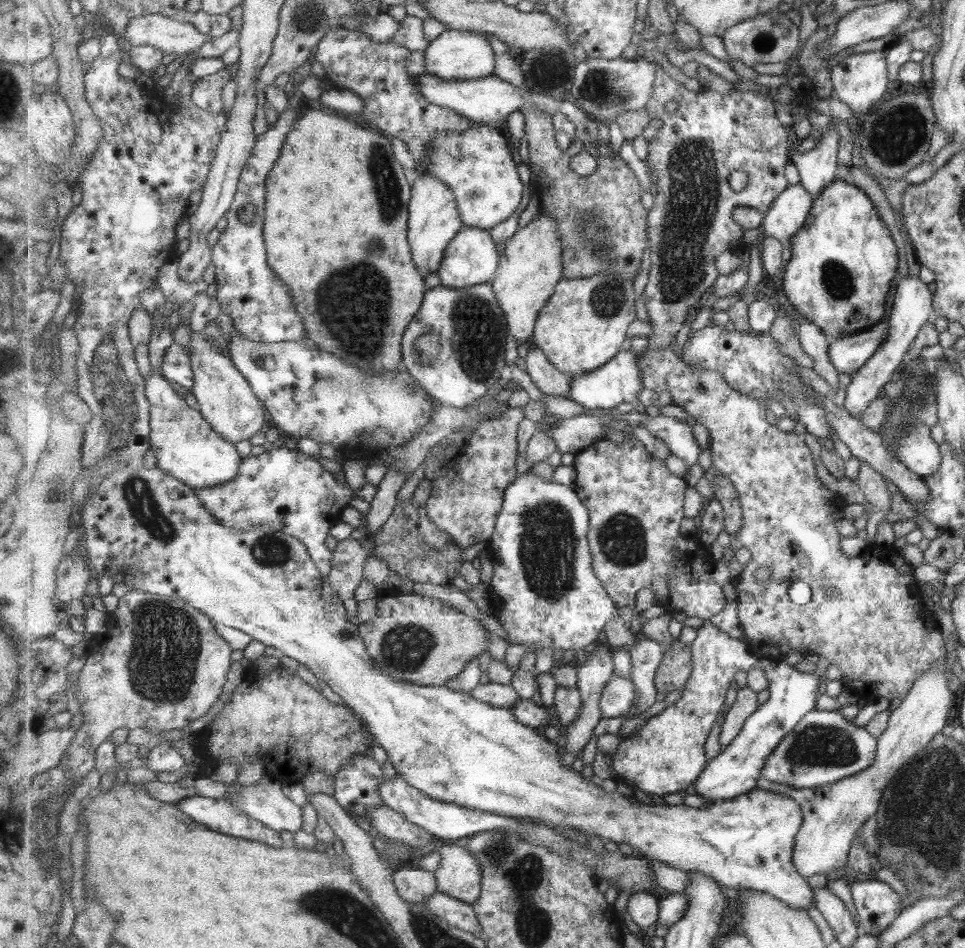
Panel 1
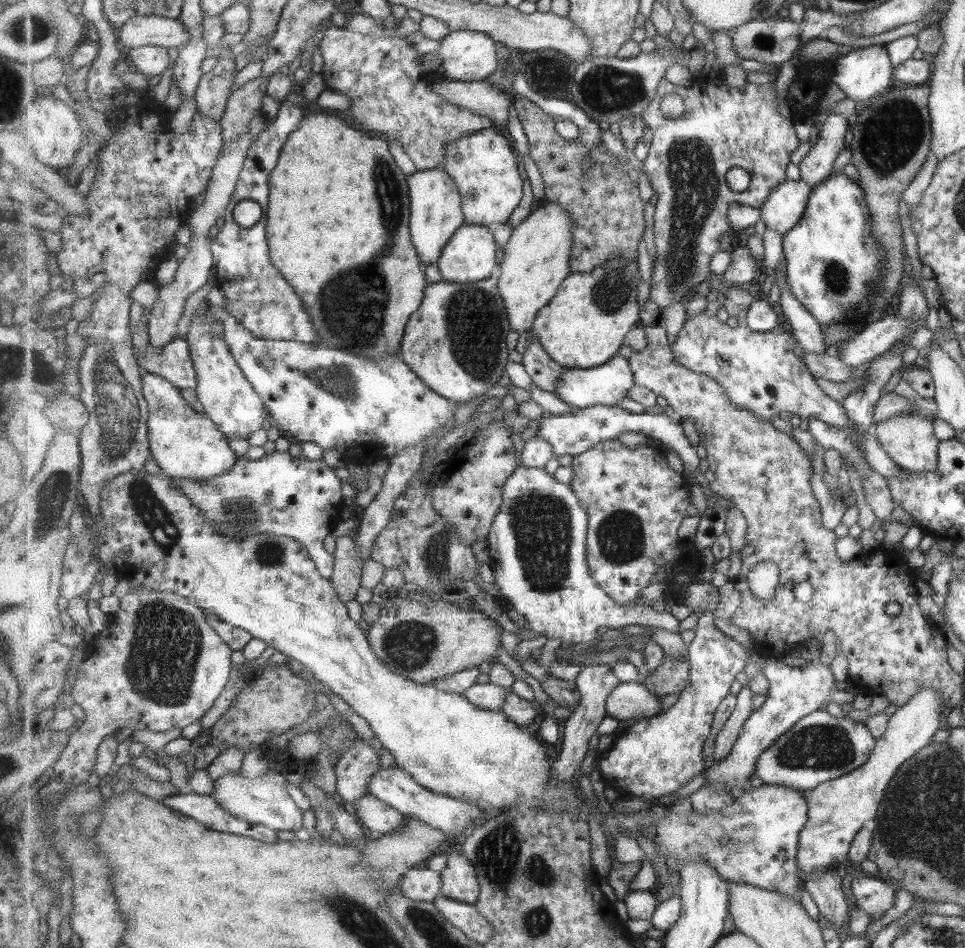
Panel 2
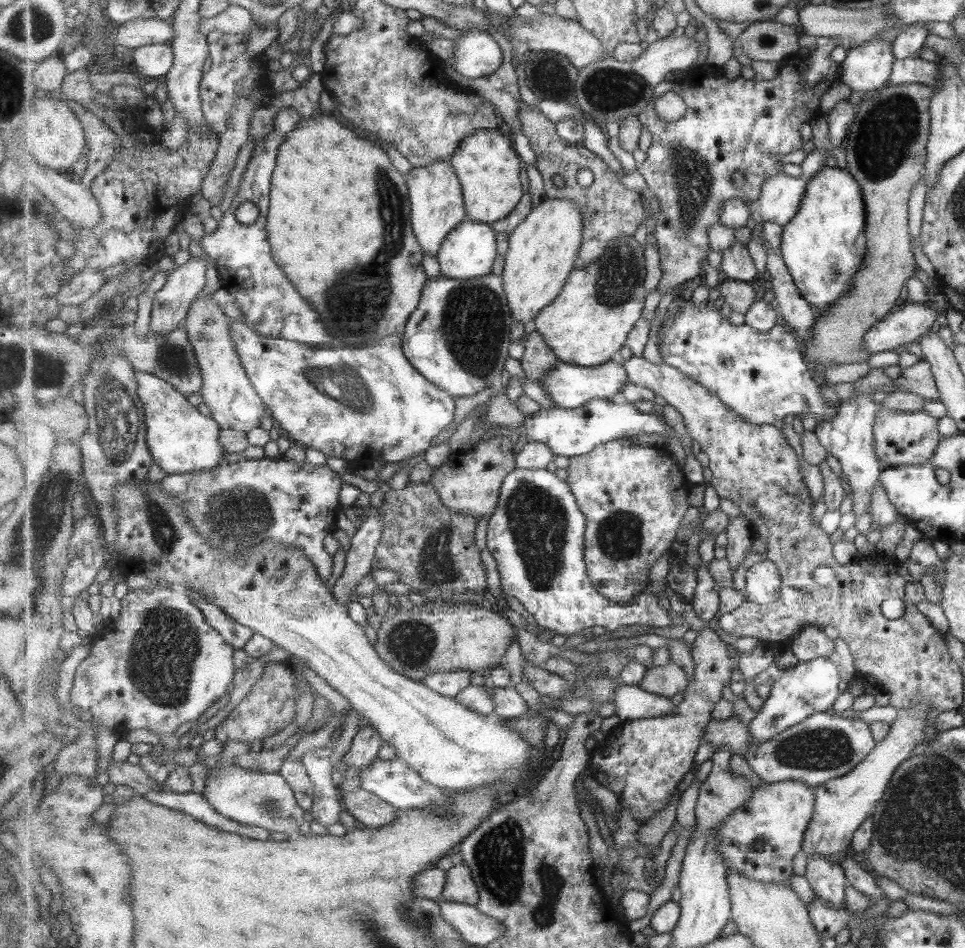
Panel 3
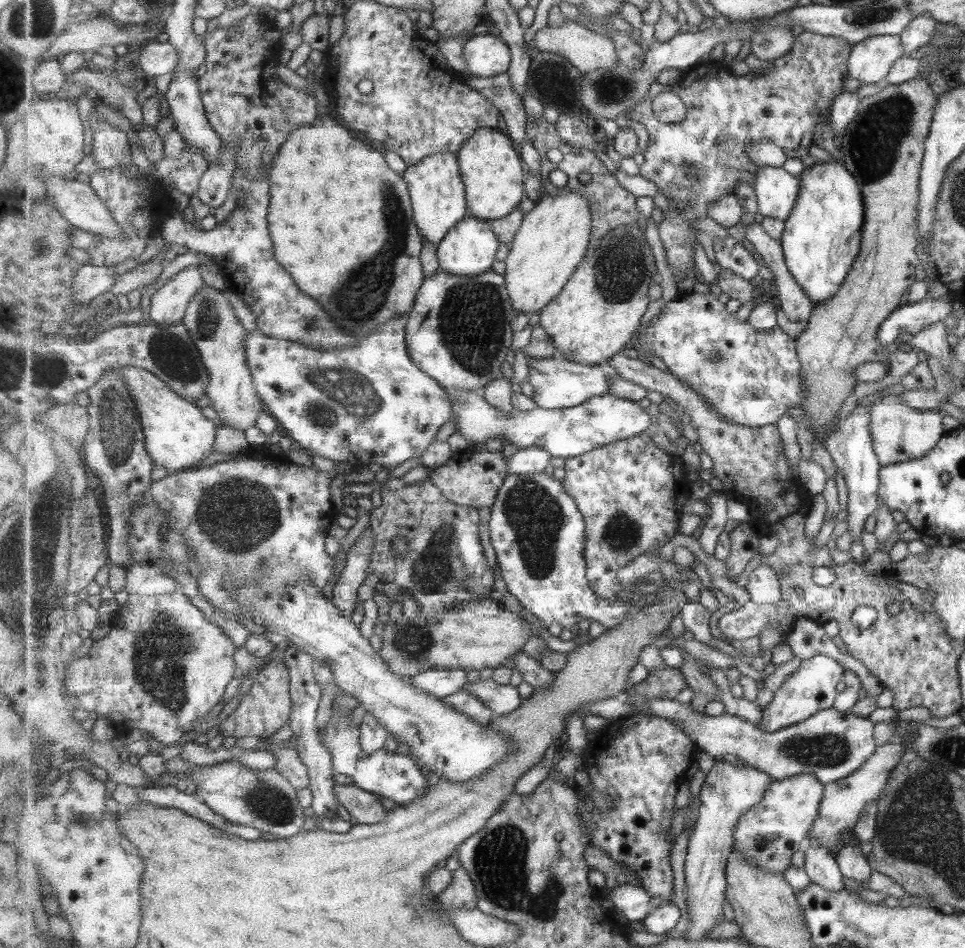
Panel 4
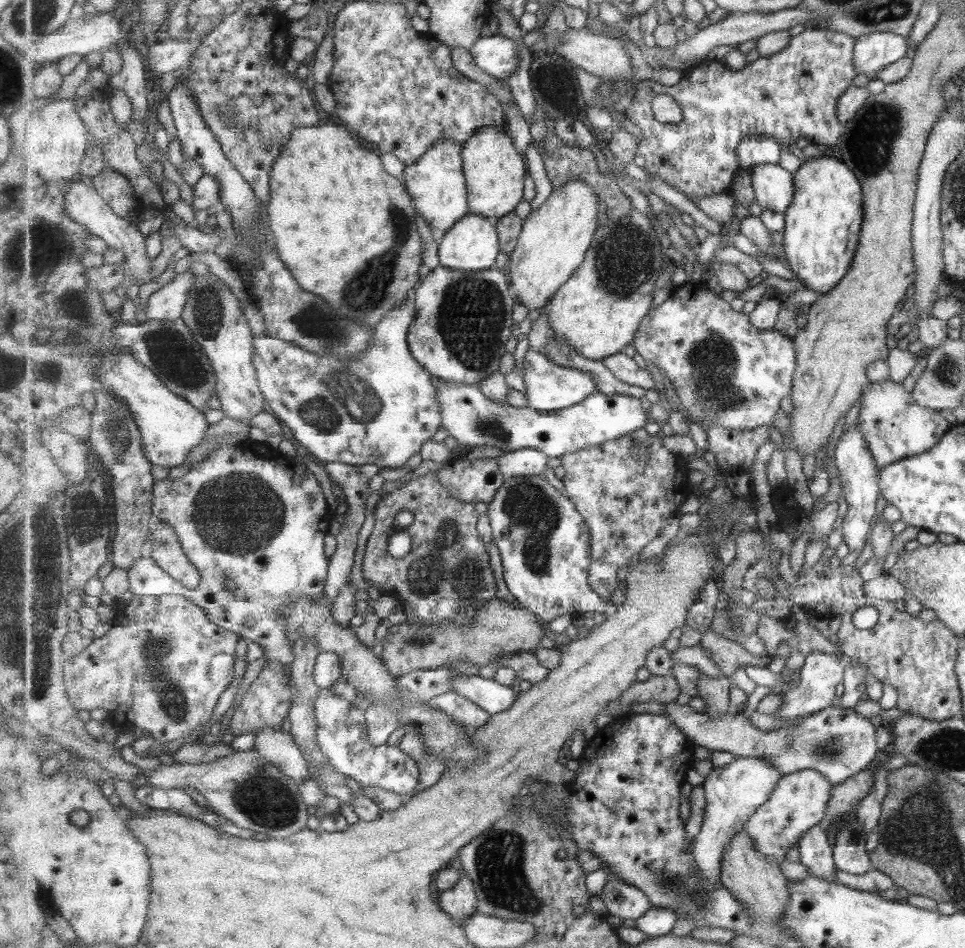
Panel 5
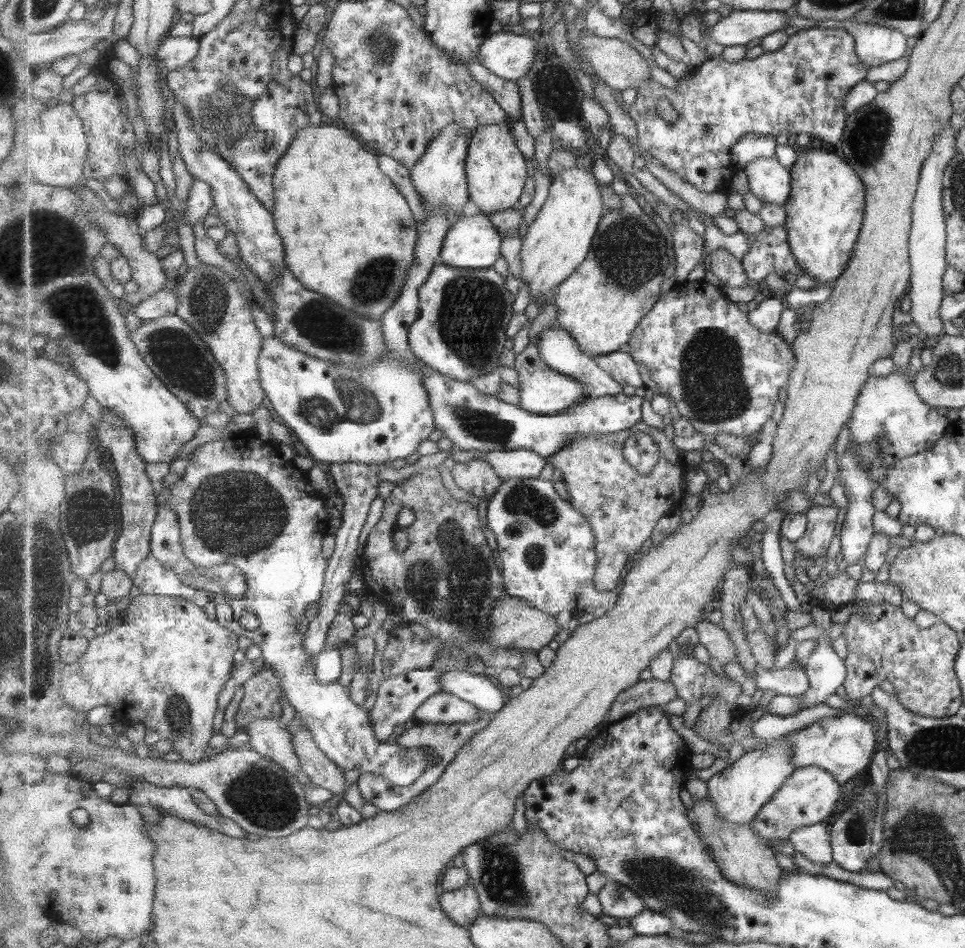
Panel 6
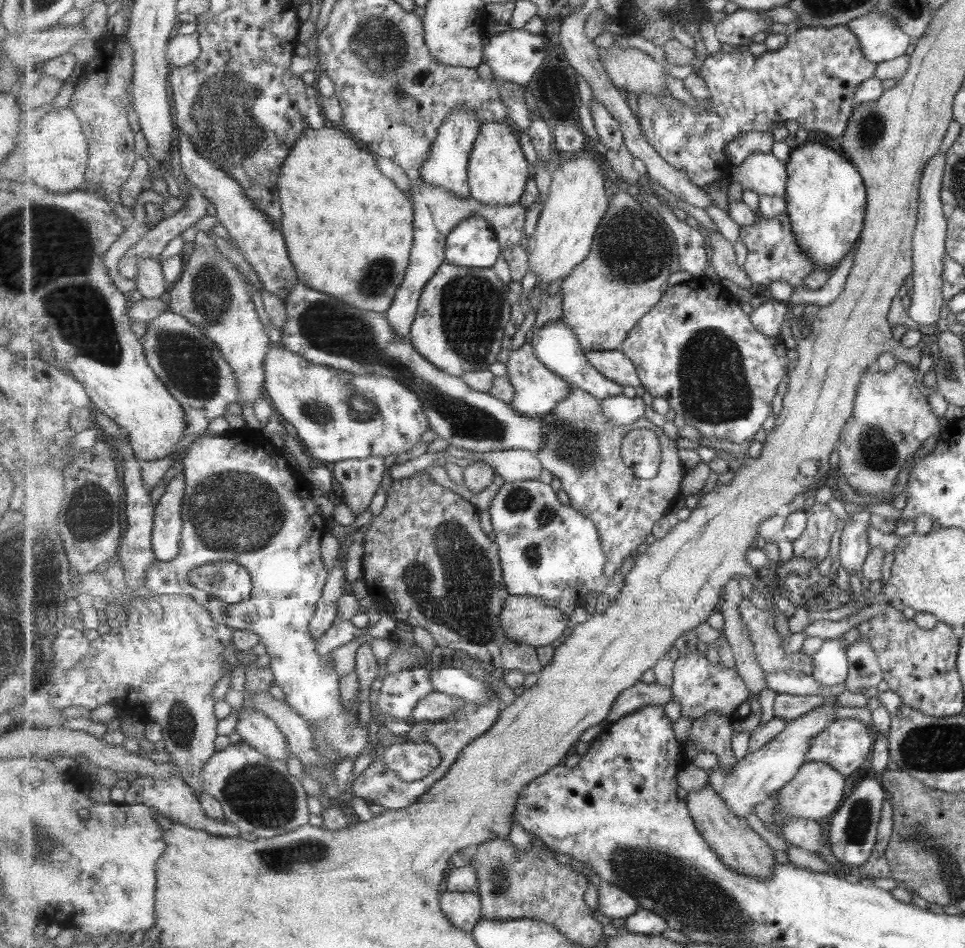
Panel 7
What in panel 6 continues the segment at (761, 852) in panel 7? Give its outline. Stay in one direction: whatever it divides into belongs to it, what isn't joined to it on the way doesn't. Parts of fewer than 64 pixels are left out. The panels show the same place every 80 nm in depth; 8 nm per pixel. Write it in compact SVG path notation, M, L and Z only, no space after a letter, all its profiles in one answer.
M710 796L694 800L692 811L696 816L698 832L703 842L710 846L710 852L722 870L721 874L737 886L755 888L767 896L777 896L779 879L784 870L776 857L777 852L770 848L768 842L753 828L752 823L730 823L720 815L717 803Z

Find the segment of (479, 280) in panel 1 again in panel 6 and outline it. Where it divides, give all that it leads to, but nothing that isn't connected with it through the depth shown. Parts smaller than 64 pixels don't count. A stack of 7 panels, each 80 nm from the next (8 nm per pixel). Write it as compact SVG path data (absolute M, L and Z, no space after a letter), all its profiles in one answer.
M483 212L472 216L460 215L446 236L442 250L442 262L447 266L460 269L491 268L502 256L503 239L504 236L499 232L489 215Z

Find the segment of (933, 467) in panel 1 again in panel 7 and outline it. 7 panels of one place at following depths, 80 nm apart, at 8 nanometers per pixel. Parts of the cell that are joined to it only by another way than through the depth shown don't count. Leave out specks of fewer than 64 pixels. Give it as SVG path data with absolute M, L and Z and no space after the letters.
M903 362L897 363L887 372L876 370L871 366L863 372L858 382L853 413L843 426L839 446L835 448L835 452L839 455L839 466L835 471L839 473L839 477L843 478L847 487L852 488L855 493L878 494L880 497L888 494L905 460L913 456L913 452L921 446L925 438L939 434L939 424L937 424L939 418L931 414L931 408L927 406L925 396L919 396L919 392L915 390L915 376L911 369Z

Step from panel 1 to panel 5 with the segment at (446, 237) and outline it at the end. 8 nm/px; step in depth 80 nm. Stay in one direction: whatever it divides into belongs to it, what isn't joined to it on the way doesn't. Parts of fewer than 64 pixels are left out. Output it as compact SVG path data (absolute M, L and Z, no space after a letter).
M456 140L439 141L404 171L405 185L414 198L414 206L418 214L433 228L437 240L470 213L463 149L462 144Z

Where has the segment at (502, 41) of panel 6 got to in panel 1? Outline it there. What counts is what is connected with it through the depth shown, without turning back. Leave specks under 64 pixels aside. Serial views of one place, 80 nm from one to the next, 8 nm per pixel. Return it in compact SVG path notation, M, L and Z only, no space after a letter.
M443 31L425 51L425 69L448 81L477 80L491 76L496 70L494 46L481 33L475 31Z

